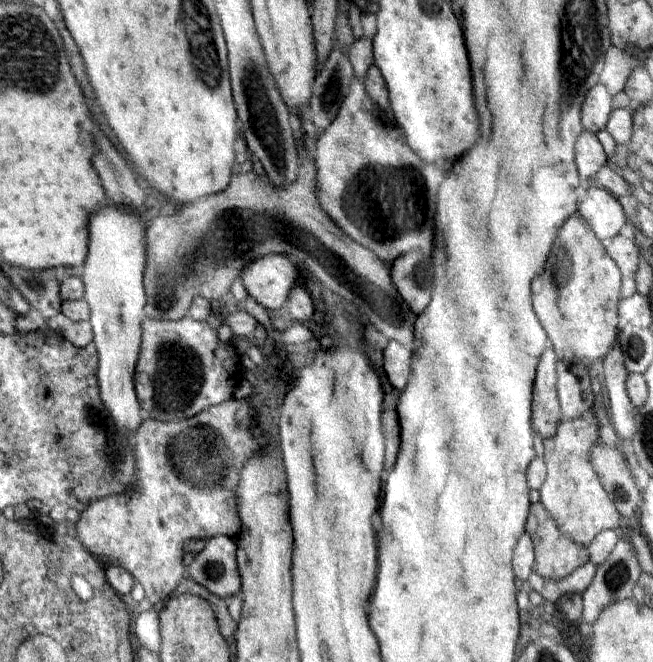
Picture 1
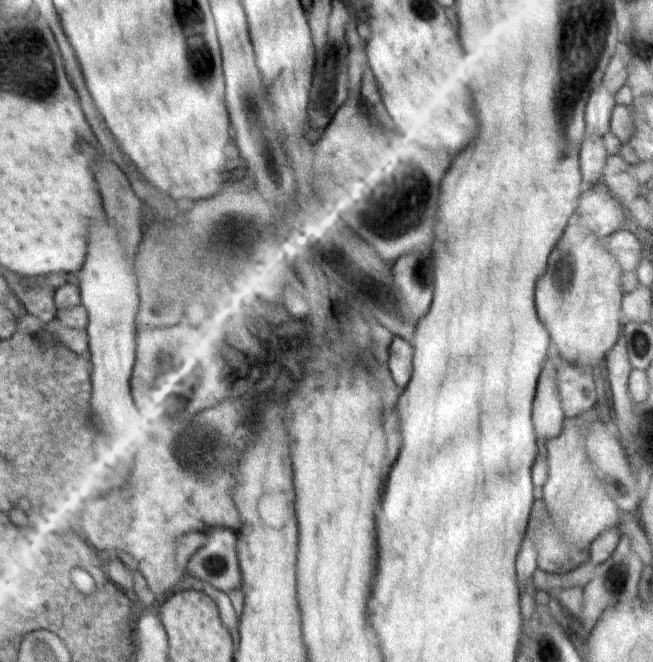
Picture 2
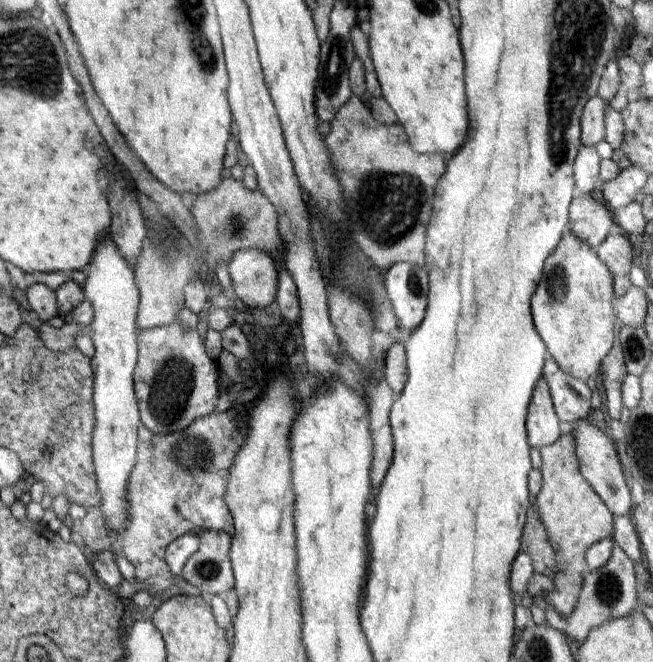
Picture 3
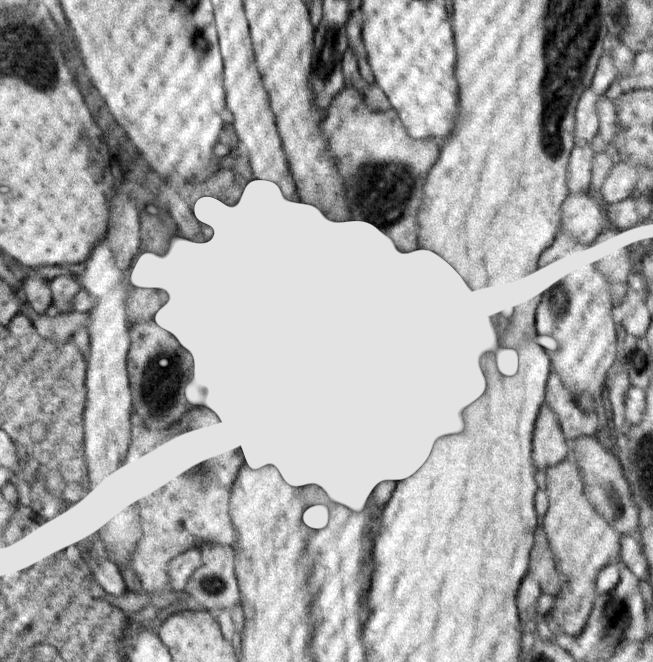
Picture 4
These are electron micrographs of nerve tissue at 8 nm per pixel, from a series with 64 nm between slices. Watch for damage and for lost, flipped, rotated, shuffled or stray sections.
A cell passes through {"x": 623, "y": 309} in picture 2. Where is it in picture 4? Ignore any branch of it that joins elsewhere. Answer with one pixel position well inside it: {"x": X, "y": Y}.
{"x": 635, "y": 318}

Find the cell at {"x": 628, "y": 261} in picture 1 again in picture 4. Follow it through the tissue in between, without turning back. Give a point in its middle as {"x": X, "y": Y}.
{"x": 612, "y": 260}

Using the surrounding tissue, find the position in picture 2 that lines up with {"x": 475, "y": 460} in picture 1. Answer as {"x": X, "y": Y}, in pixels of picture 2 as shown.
{"x": 479, "y": 455}

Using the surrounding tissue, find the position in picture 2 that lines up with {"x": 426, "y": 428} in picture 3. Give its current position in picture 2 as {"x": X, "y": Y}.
{"x": 430, "y": 423}

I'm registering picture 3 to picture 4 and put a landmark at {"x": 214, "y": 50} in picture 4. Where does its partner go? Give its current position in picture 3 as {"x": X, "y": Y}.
{"x": 219, "y": 62}

